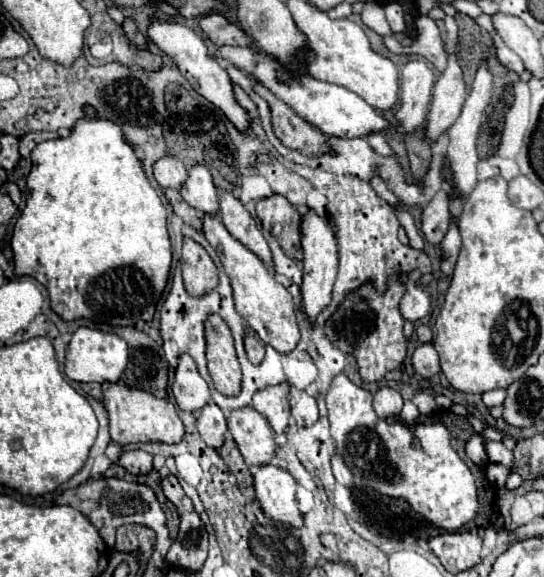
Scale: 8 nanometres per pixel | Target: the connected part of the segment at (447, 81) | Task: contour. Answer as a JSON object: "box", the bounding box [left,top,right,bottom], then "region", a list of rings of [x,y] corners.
{"box":[426,16,468,142],"region":[[[450,16],[444,18],[444,24],[446,24],[446,34],[448,34],[448,40],[444,44],[446,54],[448,54],[448,68],[434,84],[432,104],[430,104],[430,112],[426,118],[426,134],[428,134],[428,140],[432,142],[440,138],[440,134],[444,134],[456,122],[464,106],[464,100],[468,96],[468,88],[462,78],[462,68],[456,56],[458,28],[456,28],[454,18]]]}

